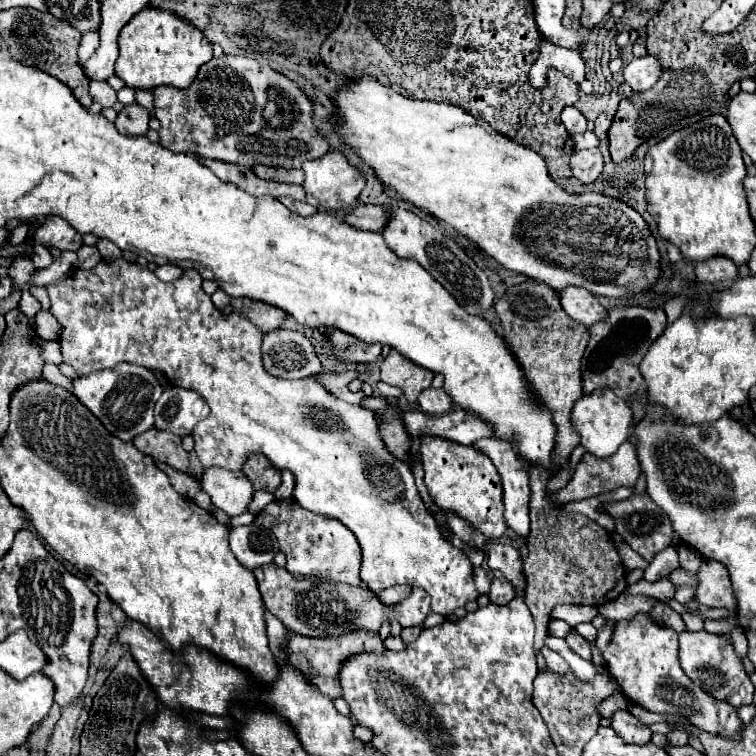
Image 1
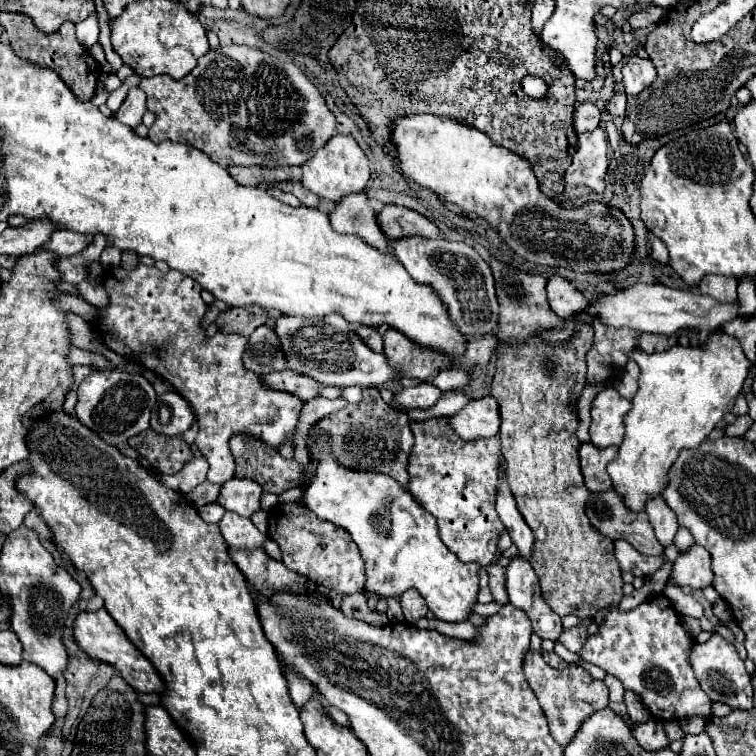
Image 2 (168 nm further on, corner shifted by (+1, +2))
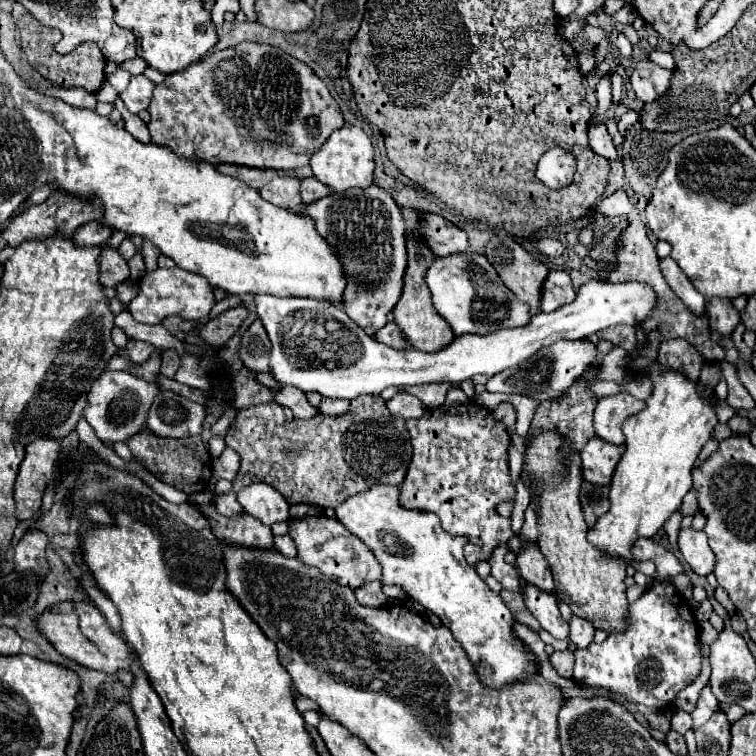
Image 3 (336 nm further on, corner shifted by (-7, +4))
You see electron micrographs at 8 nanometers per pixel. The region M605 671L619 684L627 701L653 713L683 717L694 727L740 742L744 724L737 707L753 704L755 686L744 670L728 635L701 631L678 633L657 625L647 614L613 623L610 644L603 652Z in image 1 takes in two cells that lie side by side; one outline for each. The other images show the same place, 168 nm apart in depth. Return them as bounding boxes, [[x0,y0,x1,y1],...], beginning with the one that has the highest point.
[[603,614,745,742],[679,631,755,707]]

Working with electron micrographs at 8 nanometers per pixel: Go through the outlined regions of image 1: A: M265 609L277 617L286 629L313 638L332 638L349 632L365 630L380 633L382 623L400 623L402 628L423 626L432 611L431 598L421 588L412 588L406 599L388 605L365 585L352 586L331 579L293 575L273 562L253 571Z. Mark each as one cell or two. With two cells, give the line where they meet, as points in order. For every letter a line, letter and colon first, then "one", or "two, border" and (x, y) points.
A: one

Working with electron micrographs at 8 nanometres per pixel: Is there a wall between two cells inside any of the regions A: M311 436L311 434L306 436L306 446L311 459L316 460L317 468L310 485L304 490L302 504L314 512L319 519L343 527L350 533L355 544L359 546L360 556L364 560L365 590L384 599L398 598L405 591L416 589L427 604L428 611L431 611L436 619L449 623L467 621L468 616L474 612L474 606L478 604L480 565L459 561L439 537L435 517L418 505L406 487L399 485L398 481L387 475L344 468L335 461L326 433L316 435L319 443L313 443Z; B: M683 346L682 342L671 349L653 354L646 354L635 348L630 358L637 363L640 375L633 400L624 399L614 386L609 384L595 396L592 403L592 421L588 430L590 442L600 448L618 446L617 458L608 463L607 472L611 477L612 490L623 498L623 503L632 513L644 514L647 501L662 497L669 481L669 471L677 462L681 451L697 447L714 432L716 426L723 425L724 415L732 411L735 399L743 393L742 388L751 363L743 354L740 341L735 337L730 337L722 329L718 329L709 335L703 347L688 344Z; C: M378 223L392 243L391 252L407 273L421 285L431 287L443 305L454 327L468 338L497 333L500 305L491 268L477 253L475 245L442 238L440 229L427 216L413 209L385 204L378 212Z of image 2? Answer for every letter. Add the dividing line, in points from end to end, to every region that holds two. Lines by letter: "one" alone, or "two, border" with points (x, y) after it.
A: one
B: two, border (632, 401), (630, 408), (623, 418), (624, 432), (620, 446)
C: two, border (440, 237), (400, 237), (392, 243)

